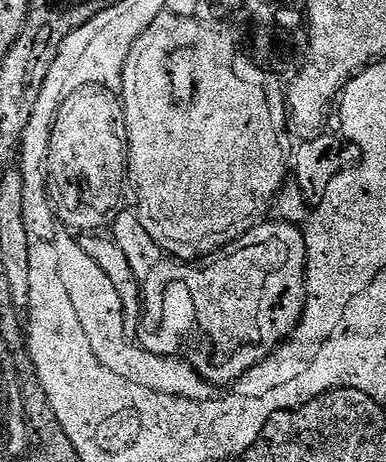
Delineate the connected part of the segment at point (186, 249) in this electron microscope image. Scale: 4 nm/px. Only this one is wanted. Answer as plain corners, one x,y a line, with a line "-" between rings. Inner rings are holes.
190,20
179,22
176,26
156,25
150,28
131,43
131,51
125,60
121,81
121,97
125,106
121,109
122,125
125,127
125,153
127,152
127,174
131,177
131,186
135,189
135,214
137,226
145,235
146,241
152,242
154,249
172,254
172,259
186,264
194,262
201,256
218,255
219,250
232,245
237,240
241,228
248,224
249,218
258,216
266,207
267,200
274,194
283,176
283,158
280,155
279,142
275,136
273,114
267,111
265,100
265,80
259,70
243,58
243,53
237,52
234,40
226,33
219,33
215,28
197,28
197,24

